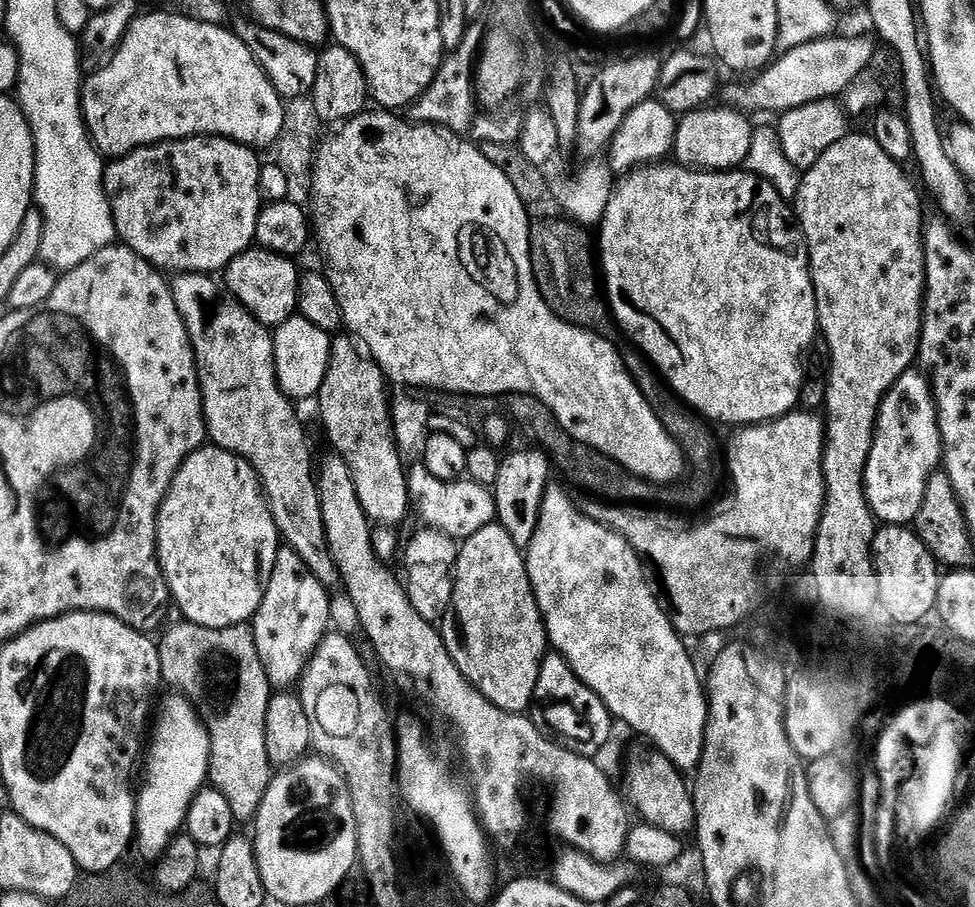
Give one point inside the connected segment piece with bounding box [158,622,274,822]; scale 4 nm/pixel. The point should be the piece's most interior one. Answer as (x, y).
(219, 670)

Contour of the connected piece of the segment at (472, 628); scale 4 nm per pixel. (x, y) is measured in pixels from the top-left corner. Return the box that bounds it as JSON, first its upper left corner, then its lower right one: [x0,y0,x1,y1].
[442,522,550,713]

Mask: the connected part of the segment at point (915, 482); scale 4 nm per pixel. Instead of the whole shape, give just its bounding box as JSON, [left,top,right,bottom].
[864,370,943,525]

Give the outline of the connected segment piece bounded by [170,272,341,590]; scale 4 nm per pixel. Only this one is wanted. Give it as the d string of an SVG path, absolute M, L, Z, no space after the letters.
M182 272L173 275L170 280L170 287L172 290L172 297L178 306L178 314L182 314L182 322L188 331L188 337L192 343L192 349L198 350L196 356L196 370L202 370L202 378L200 380L200 393L204 399L204 421L208 427L208 440L213 445L227 452L233 452L235 456L241 456L252 469L255 470L256 476L260 479L260 487L264 489L264 495L268 497L268 503L272 510L272 517L276 523L276 529L280 532L283 543L287 547L293 548L298 552L301 558L306 562L306 566L314 574L314 578L323 580L324 586L328 590L334 589L333 587L341 583L341 578L334 558L328 551L327 534L324 533L323 524L323 510L320 505L319 490L317 488L317 477L314 475L314 462L312 466L312 456L308 453L308 440L304 437L304 428L300 425L300 420L296 417L293 401L285 396L284 391L280 388L280 383L276 377L276 363L274 362L274 342L272 341L273 333L269 331L265 325L260 321L255 320L251 314L244 309L243 306L237 302L236 297L229 294L223 287L220 288L215 284L211 275L203 272Z

